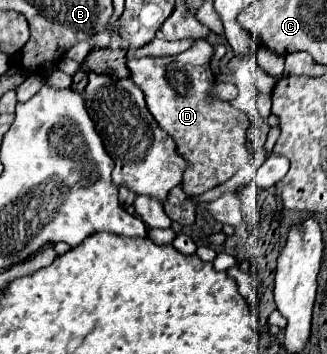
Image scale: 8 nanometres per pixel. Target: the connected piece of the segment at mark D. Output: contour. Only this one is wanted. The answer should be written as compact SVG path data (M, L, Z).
M196 39L184 53L168 57L146 55L126 63L130 79L142 89L148 109L160 129L176 141L176 151L188 159L182 189L192 197L226 183L250 159L250 149L246 147L246 129L250 127L248 115L230 103L208 97L214 85L214 73L210 69L212 53L214 47L206 39Z

